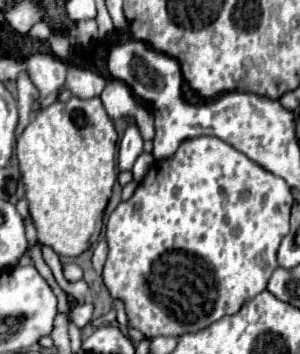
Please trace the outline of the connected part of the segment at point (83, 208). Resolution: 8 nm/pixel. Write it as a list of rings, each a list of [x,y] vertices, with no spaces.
[[[71,97],[67,103],[57,101],[35,113],[31,123],[23,129],[21,137],[16,141],[16,156],[19,169],[23,173],[29,213],[41,243],[51,245],[53,251],[59,255],[77,257],[97,241],[103,227],[103,213],[111,199],[113,185],[117,181],[115,155],[117,155],[117,131],[111,119],[107,117],[99,97],[93,99]]]

